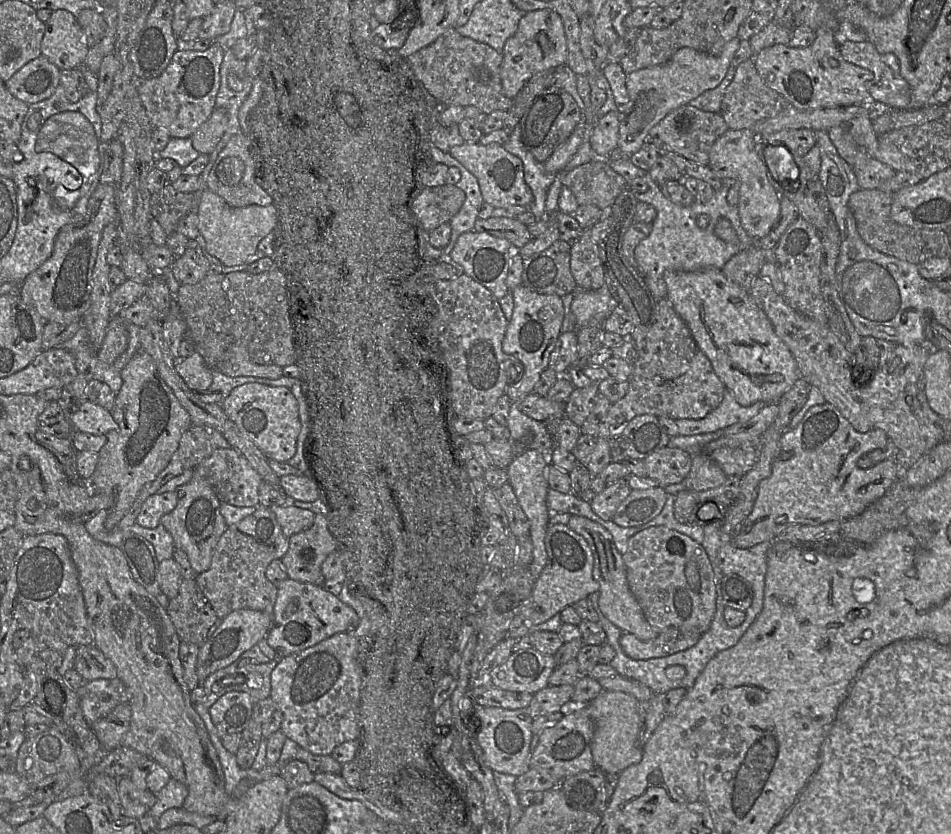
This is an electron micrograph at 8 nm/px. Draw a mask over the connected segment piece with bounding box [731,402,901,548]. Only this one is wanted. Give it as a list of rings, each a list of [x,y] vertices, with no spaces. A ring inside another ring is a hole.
[[[825,402],[817,404],[808,409],[802,420],[791,429],[784,431],[780,438],[780,452],[772,464],[771,474],[759,483],[758,494],[751,513],[739,525],[735,533],[731,536],[731,543],[738,548],[747,548],[764,541],[773,541],[777,535],[785,528],[794,524],[819,525],[828,521],[844,521],[861,514],[871,503],[879,499],[885,492],[901,478],[901,469],[894,458],[888,458],[876,463],[869,468],[860,468],[857,465],[858,459],[868,452],[884,447],[889,441],[887,433],[880,428],[873,428],[867,432],[857,431],[852,424],[841,414],[833,404]]]

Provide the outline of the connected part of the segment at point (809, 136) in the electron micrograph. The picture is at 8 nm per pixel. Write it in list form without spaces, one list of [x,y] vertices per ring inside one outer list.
[[[807,128],[783,129],[768,135],[755,135],[764,144],[783,145],[793,155],[805,156],[816,144],[815,131]]]

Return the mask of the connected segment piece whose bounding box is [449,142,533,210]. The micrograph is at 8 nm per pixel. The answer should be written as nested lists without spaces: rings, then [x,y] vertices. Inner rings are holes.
[[[464,142],[460,146],[451,148],[449,154],[477,179],[484,203],[494,208],[523,206],[528,210],[528,206],[533,201],[533,194],[525,183],[523,164],[502,145]]]

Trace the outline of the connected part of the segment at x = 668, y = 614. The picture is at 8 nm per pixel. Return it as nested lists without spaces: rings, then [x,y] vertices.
[[[651,526],[634,534],[622,555],[631,592],[658,634],[668,627],[705,633],[716,609],[716,586],[703,546],[666,526]]]

